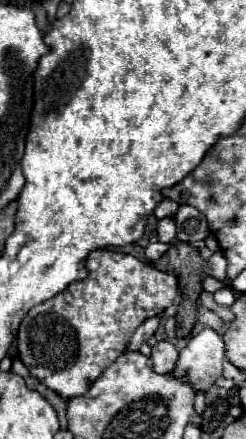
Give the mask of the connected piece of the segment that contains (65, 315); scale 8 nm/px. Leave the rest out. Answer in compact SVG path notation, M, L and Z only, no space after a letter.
M99 248L87 256L89 276L85 280L73 282L67 288L69 296L53 296L39 306L33 306L23 318L17 334L17 350L21 348L21 360L29 374L37 378L43 386L55 390L61 398L75 398L87 394L91 384L101 376L101 372L111 366L125 350L133 332L151 316L161 314L177 296L177 278L171 272L161 272L155 266L141 262L129 254L119 254L113 250Z

